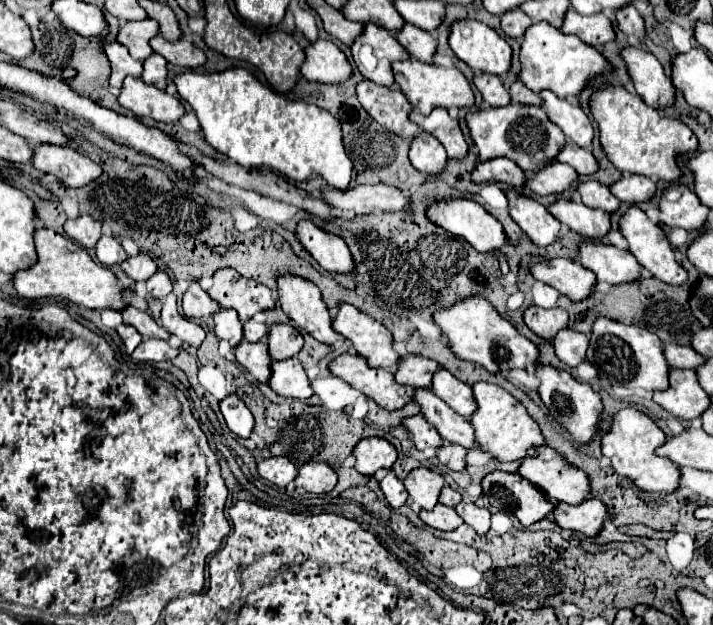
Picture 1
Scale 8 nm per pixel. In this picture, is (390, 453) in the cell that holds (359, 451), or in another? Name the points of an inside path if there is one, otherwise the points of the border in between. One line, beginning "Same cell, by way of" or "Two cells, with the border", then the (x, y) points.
Same cell, by way of (375, 450)

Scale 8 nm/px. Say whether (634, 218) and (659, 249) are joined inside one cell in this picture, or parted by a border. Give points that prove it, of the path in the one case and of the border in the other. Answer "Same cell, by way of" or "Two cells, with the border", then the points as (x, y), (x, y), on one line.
Same cell, by way of (651, 233)

